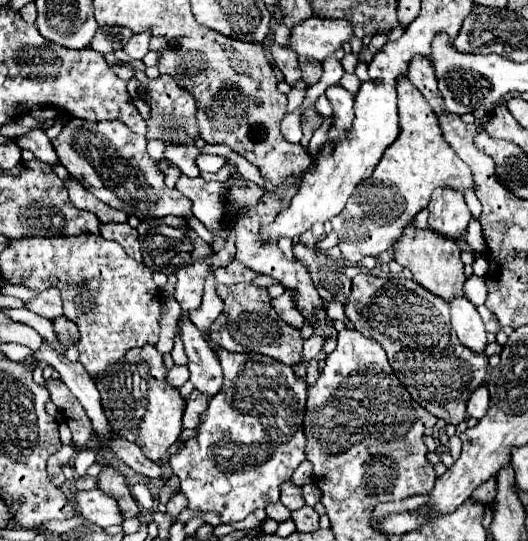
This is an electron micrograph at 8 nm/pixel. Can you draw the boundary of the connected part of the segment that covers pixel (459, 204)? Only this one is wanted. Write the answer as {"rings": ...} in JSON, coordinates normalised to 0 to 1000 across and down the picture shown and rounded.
{"rings":[[[847,344],[820,351],[816,373],[813,373],[816,421],[866,444],[881,429],[888,403],[892,403],[892,392],[869,351],[854,351]]]}

